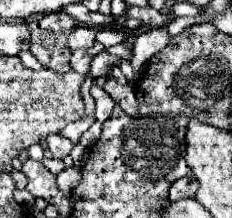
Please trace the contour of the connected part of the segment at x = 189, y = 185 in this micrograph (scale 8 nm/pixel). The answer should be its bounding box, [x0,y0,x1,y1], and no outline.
[169,174,199,202]

